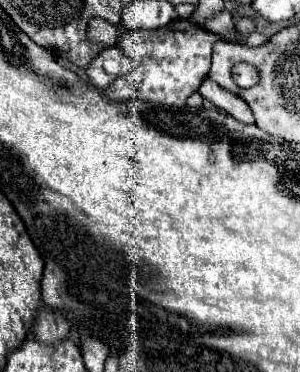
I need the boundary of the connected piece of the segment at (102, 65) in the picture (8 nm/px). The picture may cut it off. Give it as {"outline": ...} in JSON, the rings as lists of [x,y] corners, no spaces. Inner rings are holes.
{"outline":[[[107,47],[92,61],[88,67],[90,83],[94,83],[98,89],[107,88],[117,77],[128,74],[134,66],[133,61],[126,57],[116,47]],[[109,77],[109,78],[108,78]]]}

